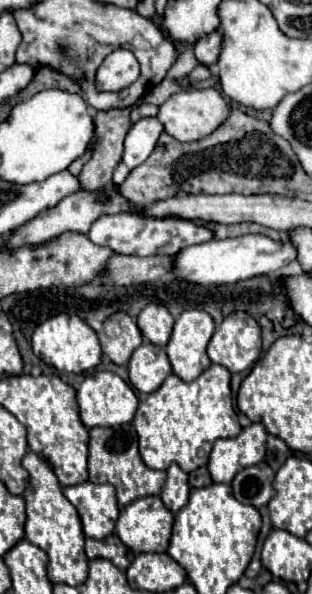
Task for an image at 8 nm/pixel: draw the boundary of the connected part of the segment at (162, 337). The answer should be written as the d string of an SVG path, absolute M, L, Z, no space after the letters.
M146 305L140 315L138 315L138 327L142 331L142 335L158 345L158 347L166 347L170 335L172 335L172 327L174 327L174 319L168 313L166 307L162 305Z

